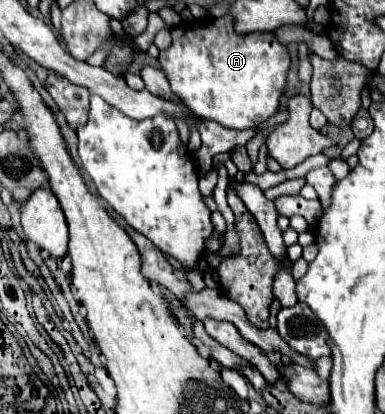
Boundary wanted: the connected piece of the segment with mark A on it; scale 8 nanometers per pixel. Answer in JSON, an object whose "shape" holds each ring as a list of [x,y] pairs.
{"shape":[[[213,18],[213,22],[197,20],[191,24],[181,24],[171,30],[173,44],[161,50],[159,64],[169,80],[171,92],[197,116],[215,120],[231,130],[247,130],[269,120],[279,110],[279,98],[287,84],[289,52],[283,44],[275,40],[271,32],[257,34],[237,34],[233,30],[231,18]]]}

